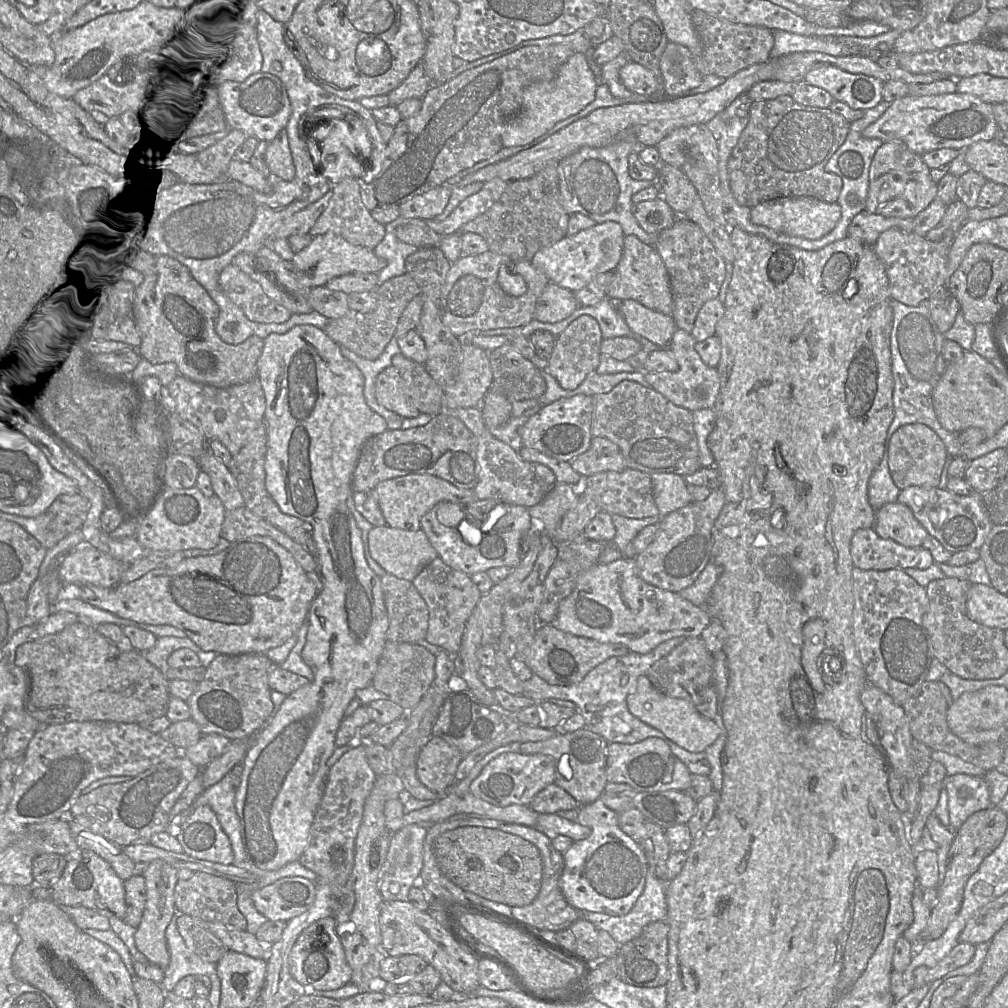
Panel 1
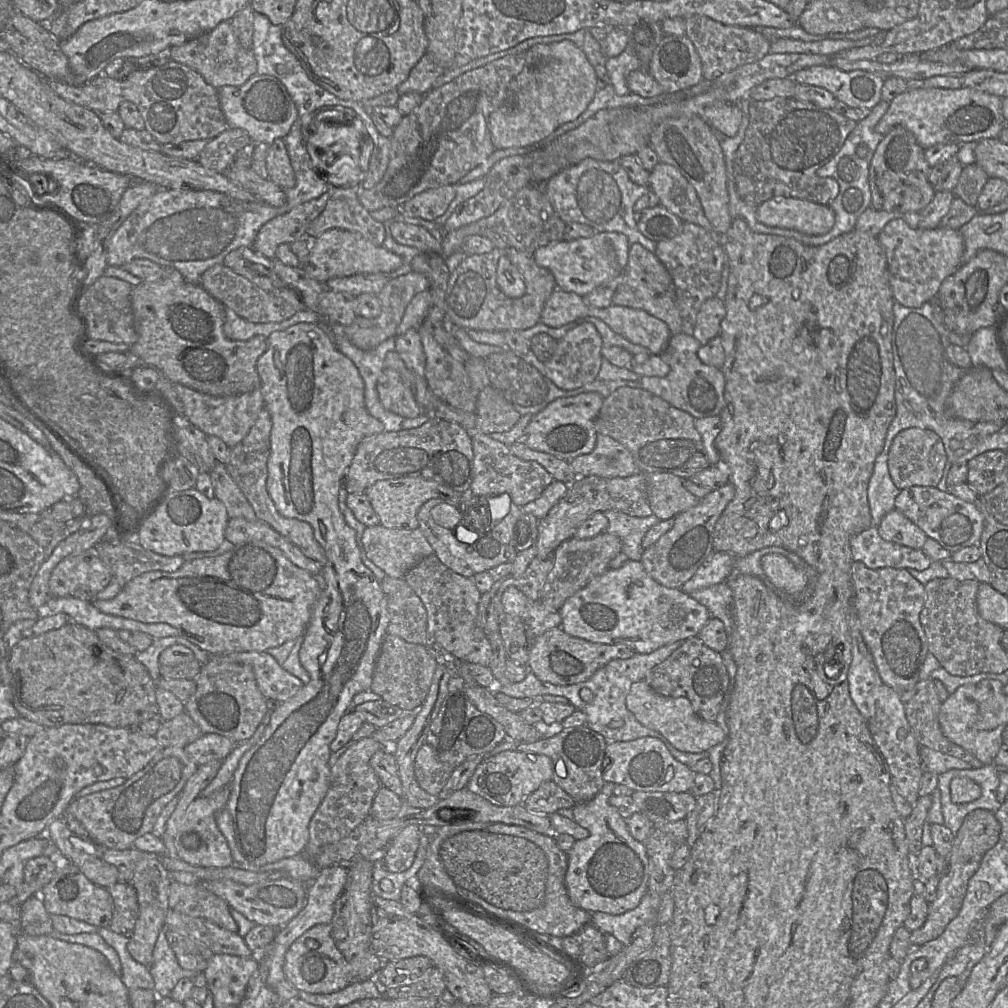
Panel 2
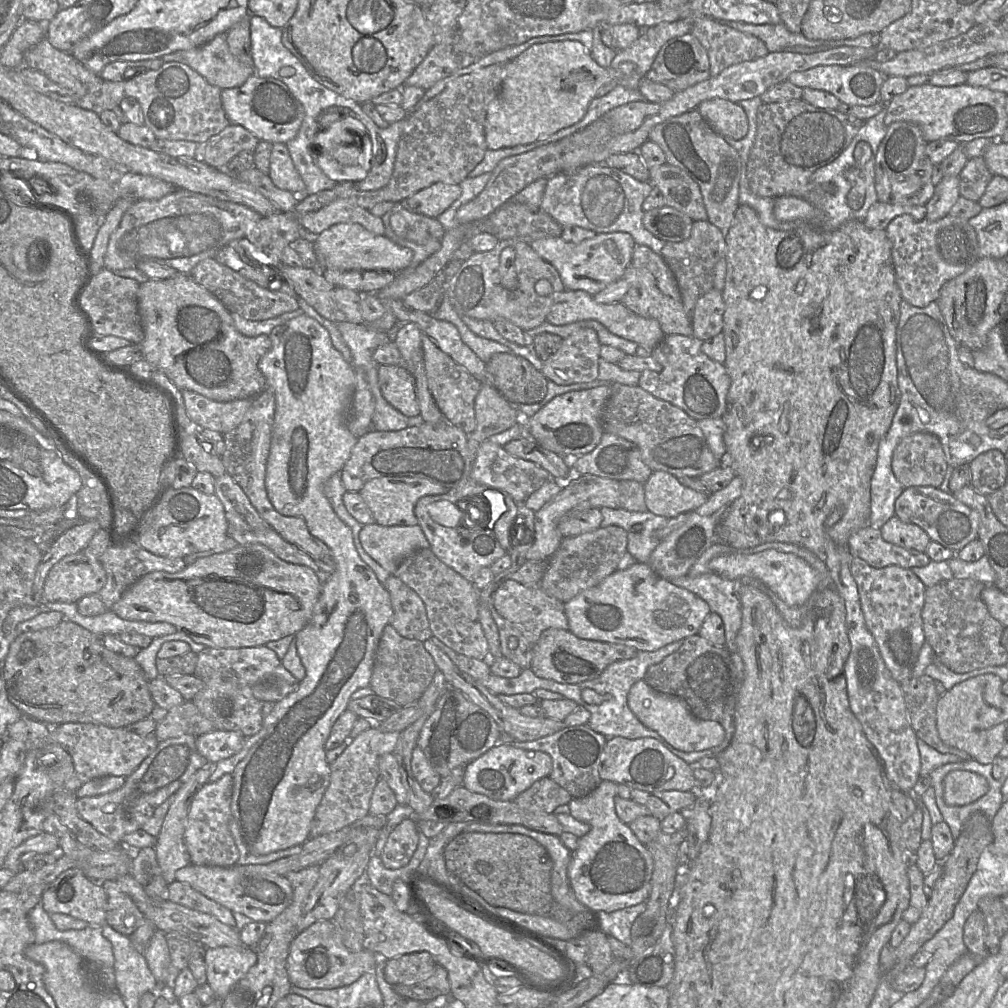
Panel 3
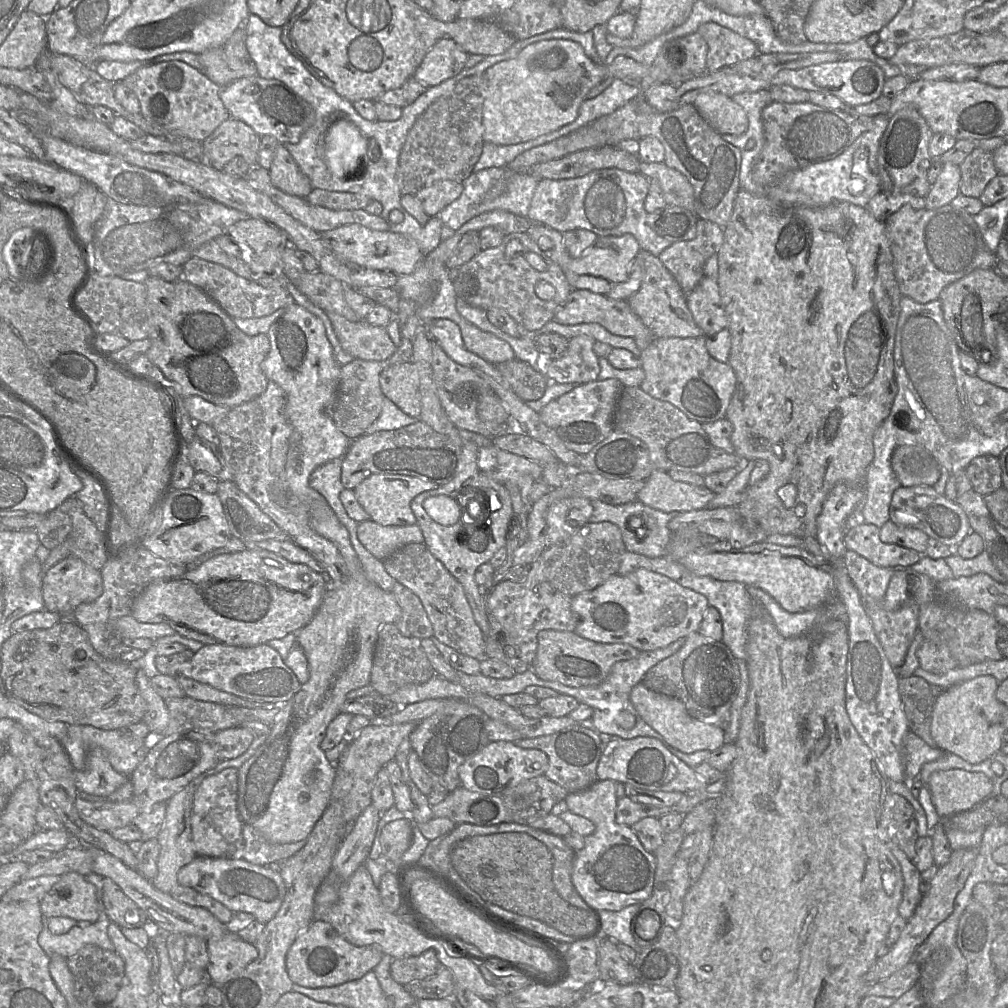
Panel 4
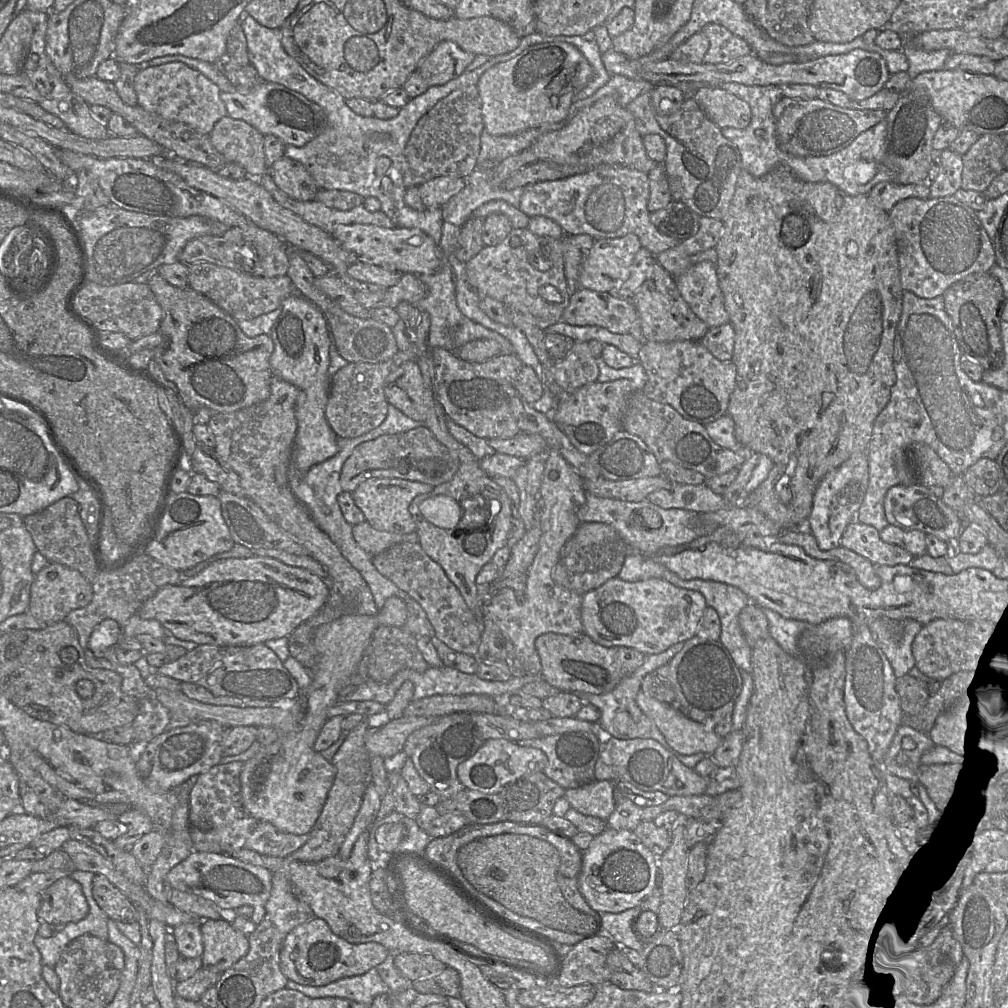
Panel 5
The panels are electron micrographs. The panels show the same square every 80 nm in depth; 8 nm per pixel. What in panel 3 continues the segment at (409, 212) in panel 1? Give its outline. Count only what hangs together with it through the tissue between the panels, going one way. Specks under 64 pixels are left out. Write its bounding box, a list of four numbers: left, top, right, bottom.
[406,182,461,218]

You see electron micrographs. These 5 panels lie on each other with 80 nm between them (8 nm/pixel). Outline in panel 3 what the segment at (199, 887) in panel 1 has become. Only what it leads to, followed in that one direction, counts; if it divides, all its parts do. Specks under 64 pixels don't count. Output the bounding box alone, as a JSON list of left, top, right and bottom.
[168,881,236,929]

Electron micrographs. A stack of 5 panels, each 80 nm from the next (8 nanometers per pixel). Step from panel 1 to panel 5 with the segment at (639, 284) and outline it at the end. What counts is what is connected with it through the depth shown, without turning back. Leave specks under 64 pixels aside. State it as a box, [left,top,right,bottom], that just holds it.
[632,261,709,342]

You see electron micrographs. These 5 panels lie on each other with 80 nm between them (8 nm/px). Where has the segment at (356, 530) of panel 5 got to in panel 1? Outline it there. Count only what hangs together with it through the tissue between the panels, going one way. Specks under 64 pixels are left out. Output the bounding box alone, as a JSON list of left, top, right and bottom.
[368,526,438,581]

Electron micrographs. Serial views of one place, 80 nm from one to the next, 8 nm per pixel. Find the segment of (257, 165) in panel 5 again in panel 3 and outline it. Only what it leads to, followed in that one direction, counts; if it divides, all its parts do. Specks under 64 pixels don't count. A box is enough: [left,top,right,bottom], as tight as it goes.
[199,123,259,169]

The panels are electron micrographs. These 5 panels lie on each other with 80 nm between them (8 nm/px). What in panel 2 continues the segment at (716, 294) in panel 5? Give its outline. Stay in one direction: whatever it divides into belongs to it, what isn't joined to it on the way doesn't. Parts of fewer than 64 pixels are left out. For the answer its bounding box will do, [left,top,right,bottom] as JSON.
[692,296,726,345]

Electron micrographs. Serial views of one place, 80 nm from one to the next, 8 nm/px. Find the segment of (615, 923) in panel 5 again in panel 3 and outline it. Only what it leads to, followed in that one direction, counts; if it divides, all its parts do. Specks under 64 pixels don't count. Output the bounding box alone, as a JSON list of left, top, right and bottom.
[595,902,646,946]

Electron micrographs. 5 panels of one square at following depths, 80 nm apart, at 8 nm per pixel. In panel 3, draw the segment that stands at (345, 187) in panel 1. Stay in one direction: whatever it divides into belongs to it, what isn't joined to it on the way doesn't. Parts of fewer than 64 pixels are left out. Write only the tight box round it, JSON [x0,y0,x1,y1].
[300,198,385,236]

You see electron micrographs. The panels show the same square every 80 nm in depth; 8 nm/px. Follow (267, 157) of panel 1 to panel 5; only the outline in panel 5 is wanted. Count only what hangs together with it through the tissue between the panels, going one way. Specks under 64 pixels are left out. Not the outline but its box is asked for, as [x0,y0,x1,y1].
[269,155,320,200]

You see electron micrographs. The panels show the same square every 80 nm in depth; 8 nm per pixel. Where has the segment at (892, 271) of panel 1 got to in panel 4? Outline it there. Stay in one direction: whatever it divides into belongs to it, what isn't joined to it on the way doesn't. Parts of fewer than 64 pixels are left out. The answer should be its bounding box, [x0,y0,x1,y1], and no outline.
[884,204,998,303]

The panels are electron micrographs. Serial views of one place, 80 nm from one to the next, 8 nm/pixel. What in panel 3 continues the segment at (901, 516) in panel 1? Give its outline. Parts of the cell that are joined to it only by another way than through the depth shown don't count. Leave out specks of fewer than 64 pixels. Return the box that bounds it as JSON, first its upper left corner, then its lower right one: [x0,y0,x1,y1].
[881,515,931,552]

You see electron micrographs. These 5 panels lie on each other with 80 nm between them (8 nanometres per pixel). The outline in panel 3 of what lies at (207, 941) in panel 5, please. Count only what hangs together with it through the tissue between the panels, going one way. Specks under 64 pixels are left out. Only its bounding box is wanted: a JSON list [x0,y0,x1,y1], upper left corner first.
[204,946,257,1001]

